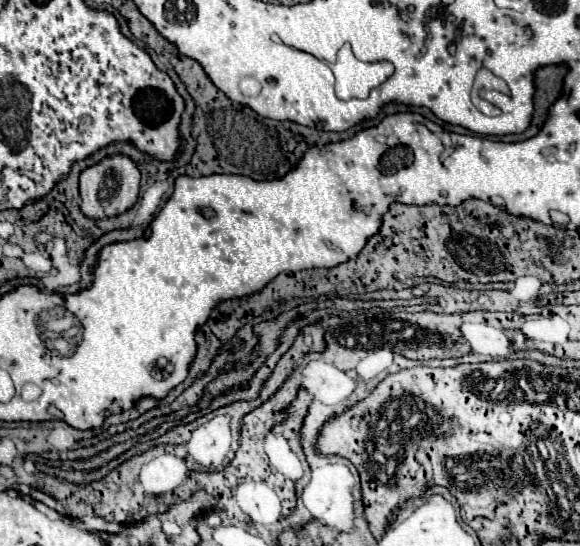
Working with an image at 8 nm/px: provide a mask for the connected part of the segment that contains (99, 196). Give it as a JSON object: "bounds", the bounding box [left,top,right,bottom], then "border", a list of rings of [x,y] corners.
{"bounds":[80,156,140,220],"border":[[[124,156],[104,158],[100,164],[86,168],[80,174],[80,196],[82,196],[80,210],[86,218],[92,220],[112,218],[130,210],[138,200],[138,192],[140,192],[140,172],[136,164]]]}

